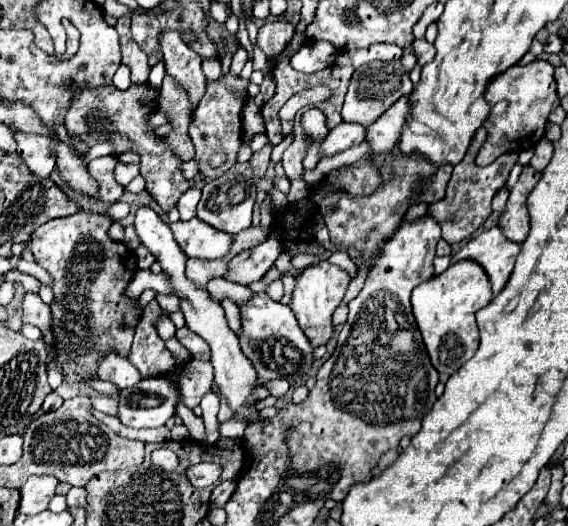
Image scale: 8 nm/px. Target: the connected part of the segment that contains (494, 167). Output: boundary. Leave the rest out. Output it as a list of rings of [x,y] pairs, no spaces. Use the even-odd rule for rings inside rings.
[[[482,127],[472,137],[472,143],[468,147],[466,157],[454,167],[452,177],[450,177],[448,187],[446,187],[446,197],[442,201],[432,203],[428,207],[428,213],[426,213],[426,215],[432,215],[432,219],[436,219],[436,223],[440,223],[442,239],[448,241],[450,245],[466,241],[468,237],[472,237],[478,231],[478,227],[482,227],[482,223],[492,213],[492,197],[494,197],[494,193],[508,181],[508,173],[518,161],[518,153],[512,151],[512,153],[500,155],[490,167],[478,167],[474,163],[474,159],[476,159],[476,155],[478,155],[478,151],[480,151],[484,141],[486,141],[486,129]]]

